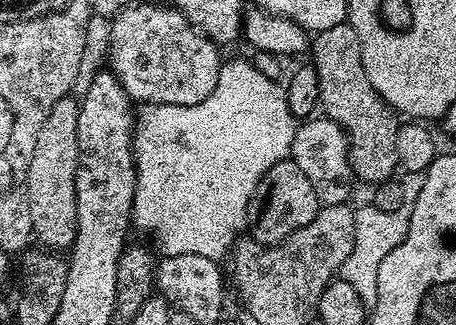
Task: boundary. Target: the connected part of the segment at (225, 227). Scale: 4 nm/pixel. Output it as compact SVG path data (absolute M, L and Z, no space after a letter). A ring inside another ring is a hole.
M234 70L234 74L218 74L209 87L210 95L200 99L199 102L192 103L191 106L177 106L174 102L162 102L159 106L146 106L143 110L137 111L134 128L134 171L138 175L134 185L132 222L137 229L139 226L144 233L154 234L155 240L162 245L161 253L163 255L199 254L215 260L225 259L229 255L236 241L234 233L237 232L242 217L246 214L246 209L248 209L247 214L251 209L252 199L258 189L258 182L272 164L283 161L290 154L290 145L294 143L296 119L288 108L286 94L278 94L278 90L274 90L274 86L270 86L273 79L272 77L270 81L266 82L266 94L258 94L258 98L266 98L266 102L274 102L274 98L278 98L278 106L262 106L262 114L258 114L258 118L262 118L262 122L258 122L258 118L246 118L246 114L250 114L250 106L246 106L246 102L242 102L242 90L238 90L238 86L246 86L246 78L242 78L242 74L238 74L238 70Z

